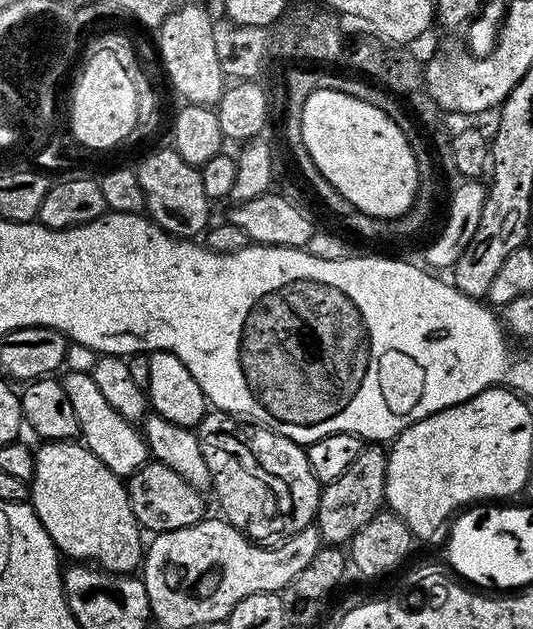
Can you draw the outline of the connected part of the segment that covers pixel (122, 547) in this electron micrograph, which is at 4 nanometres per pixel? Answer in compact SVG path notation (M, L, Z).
M53 439L41 442L35 448L36 468L30 484L30 506L38 521L50 533L56 550L72 561L95 565L113 575L126 575L141 566L146 550L145 540L140 540L142 528L130 509L130 497L125 480L106 469L98 457L83 442L71 439Z

